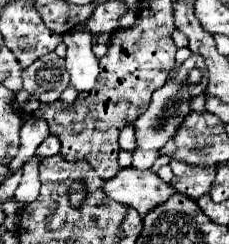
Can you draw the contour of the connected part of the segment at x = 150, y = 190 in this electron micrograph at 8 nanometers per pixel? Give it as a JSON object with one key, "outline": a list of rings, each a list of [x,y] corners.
{"outline":[[[133,167],[121,169],[115,179],[105,181],[107,195],[117,203],[127,203],[145,217],[151,209],[165,203],[175,189],[161,181],[153,171],[139,171]]]}

